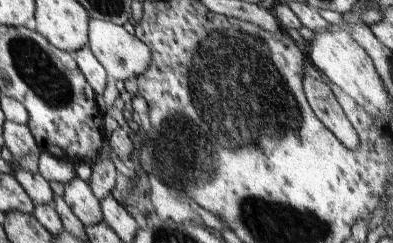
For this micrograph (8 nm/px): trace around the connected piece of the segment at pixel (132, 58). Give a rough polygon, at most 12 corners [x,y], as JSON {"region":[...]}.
{"region":[[89,17],[88,44],[111,80],[138,78],[152,52],[124,26]]}

